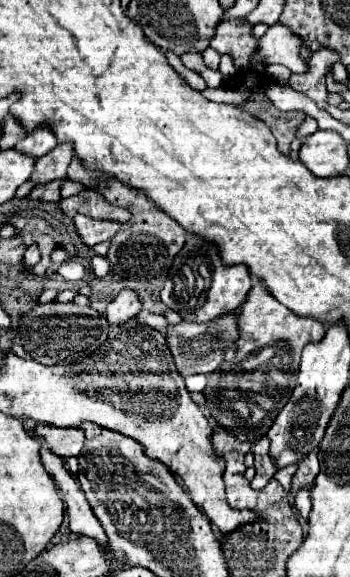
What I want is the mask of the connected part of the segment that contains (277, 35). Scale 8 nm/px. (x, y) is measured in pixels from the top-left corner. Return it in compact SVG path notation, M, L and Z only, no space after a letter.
M281 23L269 27L267 33L259 39L259 45L251 55L251 61L261 63L265 67L281 63L289 67L293 73L309 71L309 65L299 57L299 39L293 37L293 31L289 31Z

